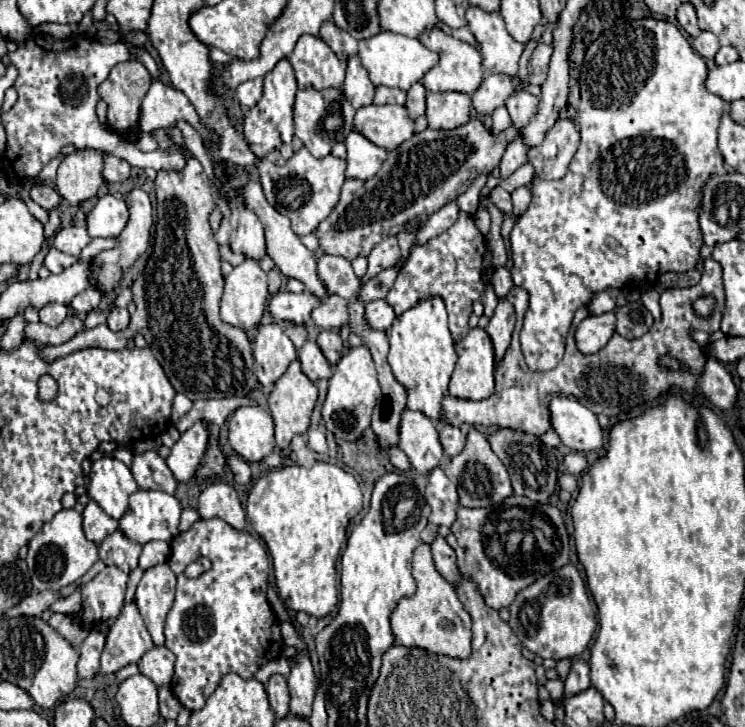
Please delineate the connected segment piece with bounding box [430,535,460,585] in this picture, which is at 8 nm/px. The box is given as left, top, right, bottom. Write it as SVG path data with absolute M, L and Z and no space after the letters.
M440 535L432 541L430 549L432 549L432 557L434 557L434 565L436 565L438 573L440 573L448 583L458 585L460 575L458 575L458 565L456 565L456 553L454 553L454 549L452 549L452 547L446 543L446 539L440 537Z

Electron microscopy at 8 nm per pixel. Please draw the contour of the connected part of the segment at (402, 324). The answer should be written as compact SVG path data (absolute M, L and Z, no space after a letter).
M434 295L428 299L422 299L416 303L416 307L404 311L404 315L396 317L388 331L390 351L388 351L388 363L394 371L394 377L404 389L408 391L408 409L422 411L430 419L440 419L442 409L440 401L448 391L448 381L456 365L456 351L454 351L454 339L448 329L448 315L444 301Z

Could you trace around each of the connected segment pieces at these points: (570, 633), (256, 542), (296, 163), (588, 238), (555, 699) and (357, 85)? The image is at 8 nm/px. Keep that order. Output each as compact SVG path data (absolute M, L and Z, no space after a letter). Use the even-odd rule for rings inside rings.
M568 563L562 569L544 575L542 579L520 591L520 595L516 595L516 599L512 601L508 623L514 635L528 651L542 659L560 661L576 657L588 647L596 631L598 619L592 611L586 585L578 569L572 563Z
M216 517L216 519L196 521L186 533L180 533L176 539L172 539L170 549L172 549L172 555L168 559L168 565L178 575L176 601L166 617L166 627L164 627L166 647L176 655L174 679L170 687L174 695L178 697L178 701L182 703L182 707L190 711L198 711L204 707L206 699L216 691L216 687L220 685L226 673L234 671L244 679L252 679L262 665L280 657L284 649L284 641L280 635L280 623L266 599L268 555L260 539L256 539L248 531L236 531L224 519ZM200 555L212 559L212 569L200 575L198 579L184 577L182 575L184 567Z
M306 147L296 151L282 167L274 165L268 159L260 159L256 163L262 191L268 199L268 203L286 215L292 221L292 229L298 235L308 235L316 231L316 227L330 215L332 207L340 199L340 187L344 183L344 171L346 171L346 161L338 159L334 155L326 157L312 157Z
M654 17L626 21L626 23L616 25L614 29L604 31L594 43L588 45L586 55L584 55L584 65L580 71L580 93L582 93L582 101L578 109L578 125L580 125L580 135L582 135L580 149L574 155L570 169L562 179L542 181L540 177L534 177L530 207L526 209L526 213L518 217L510 233L510 249L512 249L512 261L514 261L514 267L510 273L512 273L514 285L520 285L522 289L530 293L530 307L526 311L524 327L520 331L520 343L522 343L524 361L532 371L550 371L560 363L564 355L566 335L568 335L576 309L586 307L598 291L604 291L608 287L620 289L632 283L650 285L650 283L656 283L656 279L666 271L690 271L696 267L700 259L700 247L702 247L702 235L700 235L698 213L696 213L700 205L700 187L708 181L712 173L728 173L718 149L718 125L724 113L724 101L706 89L704 85L706 77L708 77L708 67L702 55L690 47L682 29L678 29L678 25L670 21L662 21Z
M554 679L554 681L548 681L546 683L546 689L550 693L550 699L555 704L556 709L560 709L560 700L564 697L564 683L560 679Z
M354 55L352 59L348 59L348 67L346 67L346 79L342 85L342 91L346 95L346 99L352 103L354 109L360 109L364 105L370 105L374 99L374 85L368 77L368 71L364 69L362 61L358 55Z

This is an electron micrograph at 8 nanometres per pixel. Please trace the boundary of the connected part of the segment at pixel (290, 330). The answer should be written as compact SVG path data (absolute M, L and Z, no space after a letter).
M286 325L286 335L290 337L290 341L294 343L294 347L296 349L300 349L302 347L302 343L306 341L306 337L308 337L308 331L306 331L306 327L304 325Z

